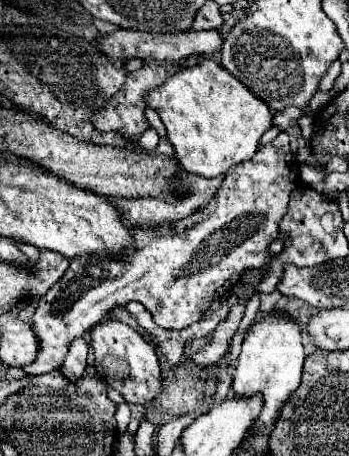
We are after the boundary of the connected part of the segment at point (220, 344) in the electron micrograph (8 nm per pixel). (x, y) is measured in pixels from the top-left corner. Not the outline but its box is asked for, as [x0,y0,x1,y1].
[193,289,259,369]

